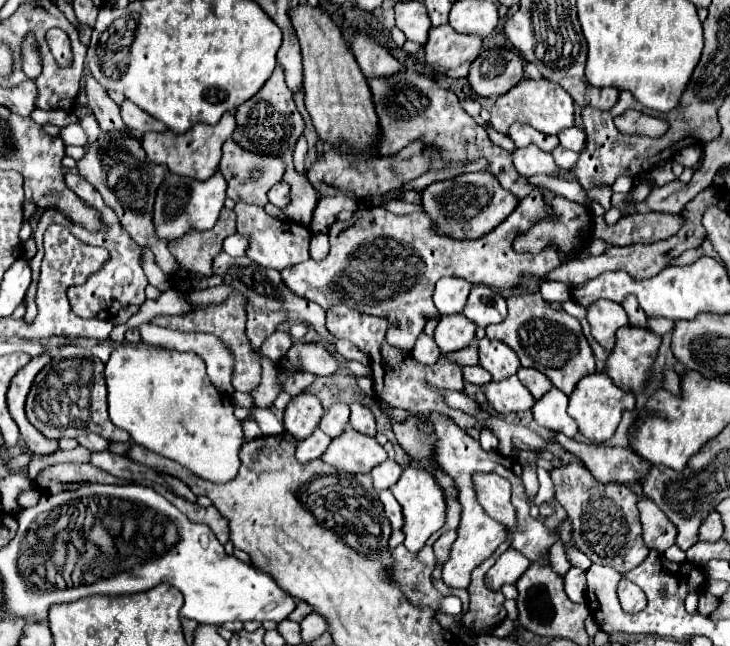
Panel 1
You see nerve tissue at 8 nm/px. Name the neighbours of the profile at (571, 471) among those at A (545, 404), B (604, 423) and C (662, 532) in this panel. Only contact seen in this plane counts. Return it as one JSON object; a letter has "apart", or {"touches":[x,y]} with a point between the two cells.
{"A":"apart","B":"apart","C":{"touches":[641,525]}}

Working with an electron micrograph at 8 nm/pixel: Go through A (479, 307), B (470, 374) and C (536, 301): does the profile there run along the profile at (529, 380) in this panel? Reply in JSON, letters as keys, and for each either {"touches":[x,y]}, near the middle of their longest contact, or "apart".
{"A":"apart","B":"apart","C":{"touches":[541,372]}}

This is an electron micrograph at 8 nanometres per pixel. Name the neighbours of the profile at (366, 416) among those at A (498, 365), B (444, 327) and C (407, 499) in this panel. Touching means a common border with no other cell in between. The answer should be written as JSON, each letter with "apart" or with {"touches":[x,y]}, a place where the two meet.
{"A":"apart","B":"apart","C":"apart"}

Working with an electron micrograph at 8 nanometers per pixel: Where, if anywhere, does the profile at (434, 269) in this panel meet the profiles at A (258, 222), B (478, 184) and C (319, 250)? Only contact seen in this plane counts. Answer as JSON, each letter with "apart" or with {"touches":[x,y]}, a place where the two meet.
{"A":{"touches":[294,264]},"B":{"touches":[465,240]},"C":{"touches":[328,252]}}

